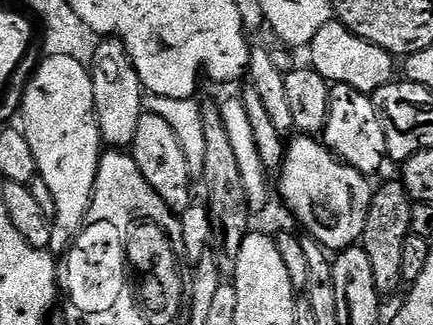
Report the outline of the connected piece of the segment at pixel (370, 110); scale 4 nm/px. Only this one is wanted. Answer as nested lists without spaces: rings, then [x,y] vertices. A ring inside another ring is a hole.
[[[331,84],[329,118],[323,127],[321,140],[332,156],[365,177],[375,178],[383,164],[388,163],[385,129],[381,126],[381,118],[377,118],[377,110],[370,95],[361,90],[353,90],[353,86]]]

